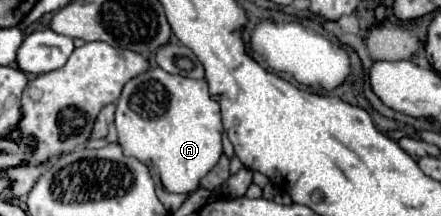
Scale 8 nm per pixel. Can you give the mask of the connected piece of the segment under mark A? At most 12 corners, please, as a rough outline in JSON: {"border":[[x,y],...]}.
{"border":[[148,69],[116,105],[124,155],[194,193],[222,155],[204,79]]}

